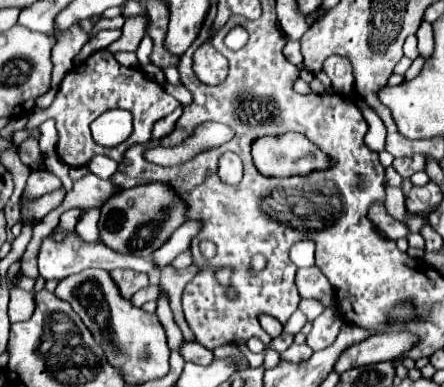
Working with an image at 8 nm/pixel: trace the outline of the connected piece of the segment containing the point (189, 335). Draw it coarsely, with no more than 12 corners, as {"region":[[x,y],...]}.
{"region":[[166,265],[160,285],[170,297],[174,320],[185,341],[195,340],[185,321],[180,295],[194,271]]}

